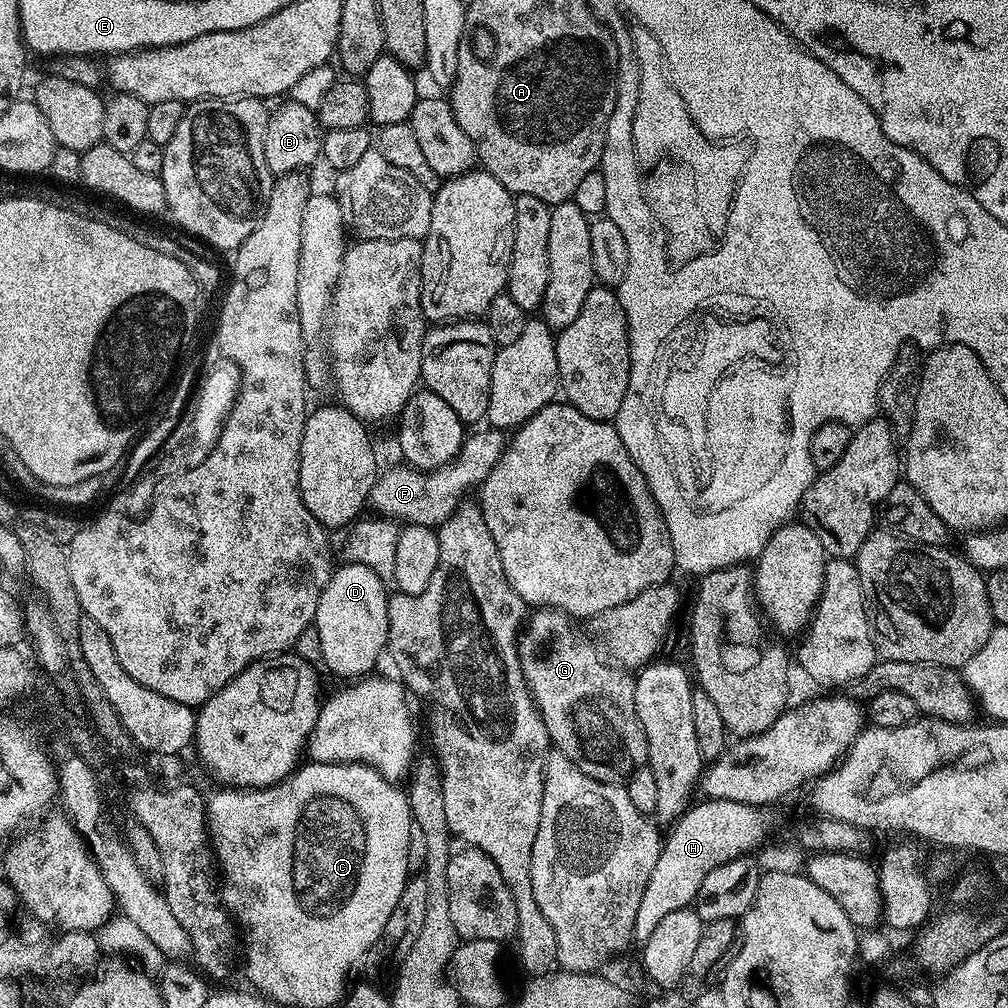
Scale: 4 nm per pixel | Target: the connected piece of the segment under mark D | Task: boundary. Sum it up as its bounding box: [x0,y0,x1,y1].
[314,563,390,678]

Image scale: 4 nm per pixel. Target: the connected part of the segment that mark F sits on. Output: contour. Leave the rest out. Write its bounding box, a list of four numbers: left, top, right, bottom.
[370,427,506,529]

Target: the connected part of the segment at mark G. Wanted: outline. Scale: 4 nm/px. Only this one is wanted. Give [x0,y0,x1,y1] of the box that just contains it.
[518,608,648,785]

